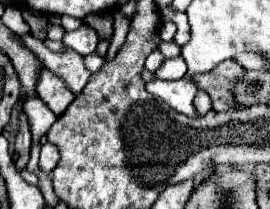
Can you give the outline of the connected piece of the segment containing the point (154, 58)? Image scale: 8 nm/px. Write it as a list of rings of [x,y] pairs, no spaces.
[[[155,50],[146,59],[145,68],[154,73],[161,67],[164,60],[165,57],[162,55],[162,53],[159,50]]]

